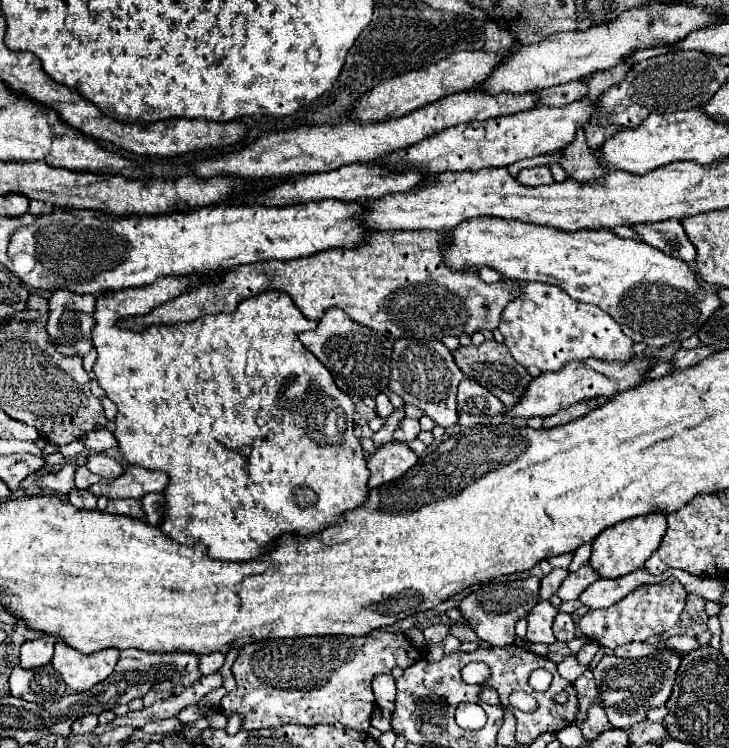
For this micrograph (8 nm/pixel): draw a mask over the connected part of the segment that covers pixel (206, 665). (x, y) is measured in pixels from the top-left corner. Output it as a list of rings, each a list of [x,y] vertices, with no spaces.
[[[211,653],[211,655],[203,655],[199,659],[199,669],[207,673],[217,673],[221,667],[223,667],[223,661],[225,661],[225,655],[223,653]]]

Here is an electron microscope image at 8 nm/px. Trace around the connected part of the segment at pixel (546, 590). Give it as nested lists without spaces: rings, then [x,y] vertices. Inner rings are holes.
[[[553,569],[549,575],[545,575],[543,581],[541,581],[541,591],[539,591],[539,593],[541,593],[541,599],[549,601],[551,595],[557,593],[559,585],[563,583],[563,579],[565,579],[567,575],[569,575],[567,569]]]

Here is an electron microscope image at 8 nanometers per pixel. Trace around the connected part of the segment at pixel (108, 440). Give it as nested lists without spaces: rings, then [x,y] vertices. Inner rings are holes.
[[[107,427],[95,429],[95,431],[87,433],[87,435],[83,437],[83,443],[85,443],[87,449],[97,451],[97,453],[101,453],[101,451],[105,451],[105,449],[111,449],[111,447],[117,447],[117,439],[115,439],[113,431],[107,429]]]

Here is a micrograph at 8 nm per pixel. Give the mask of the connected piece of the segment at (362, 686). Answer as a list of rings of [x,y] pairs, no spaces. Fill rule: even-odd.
[[[373,631],[367,637],[301,637],[301,639],[277,639],[259,641],[241,649],[235,659],[233,673],[237,681],[237,691],[227,693],[221,701],[223,711],[237,711],[245,715],[243,729],[261,727],[281,727],[287,723],[315,727],[325,723],[343,723],[359,731],[369,731],[369,719],[375,705],[375,695],[371,681],[377,675],[391,673],[395,667],[407,669],[423,657],[423,649],[411,645],[403,633]]]

